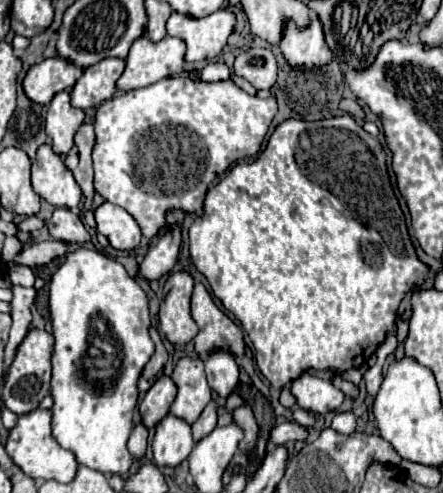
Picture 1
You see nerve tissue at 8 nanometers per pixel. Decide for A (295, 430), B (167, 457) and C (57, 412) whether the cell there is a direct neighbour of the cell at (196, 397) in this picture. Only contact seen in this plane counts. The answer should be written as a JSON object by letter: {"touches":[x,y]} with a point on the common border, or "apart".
{"A":"apart","B":{"touches":[181,418]},"C":"apart"}

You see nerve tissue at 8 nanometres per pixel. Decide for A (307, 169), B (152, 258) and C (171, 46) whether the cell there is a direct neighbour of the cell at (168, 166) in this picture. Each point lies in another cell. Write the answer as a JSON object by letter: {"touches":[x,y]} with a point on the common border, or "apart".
{"A":{"touches":[213,183]},"B":{"touches":[166,220]},"C":{"touches":[146,85]}}

